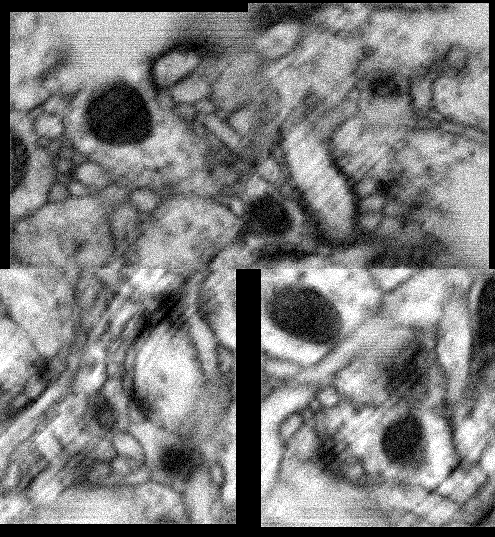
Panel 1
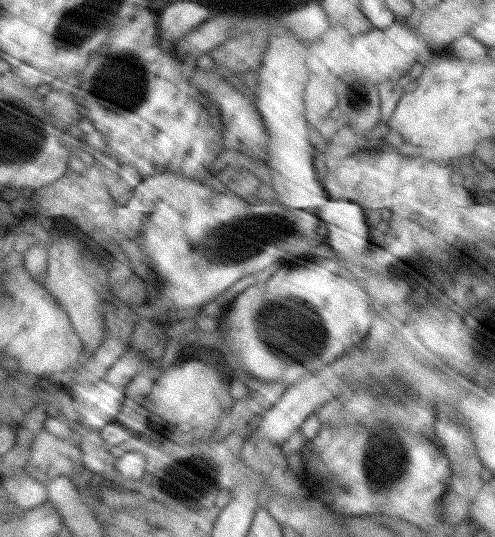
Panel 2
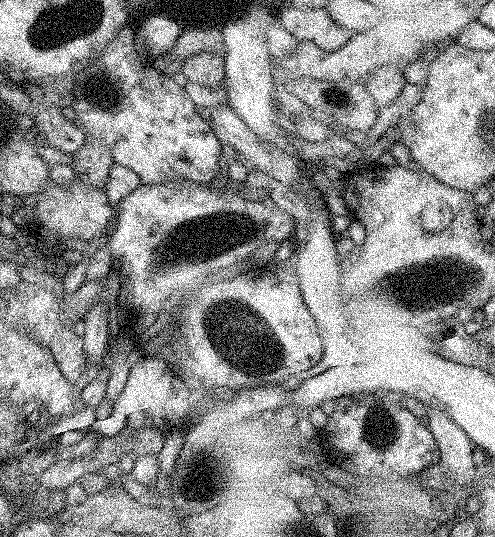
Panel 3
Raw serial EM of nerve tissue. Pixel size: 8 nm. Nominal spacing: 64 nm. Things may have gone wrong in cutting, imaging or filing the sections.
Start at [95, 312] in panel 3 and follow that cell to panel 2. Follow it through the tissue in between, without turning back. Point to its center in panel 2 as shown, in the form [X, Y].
[120, 337]

